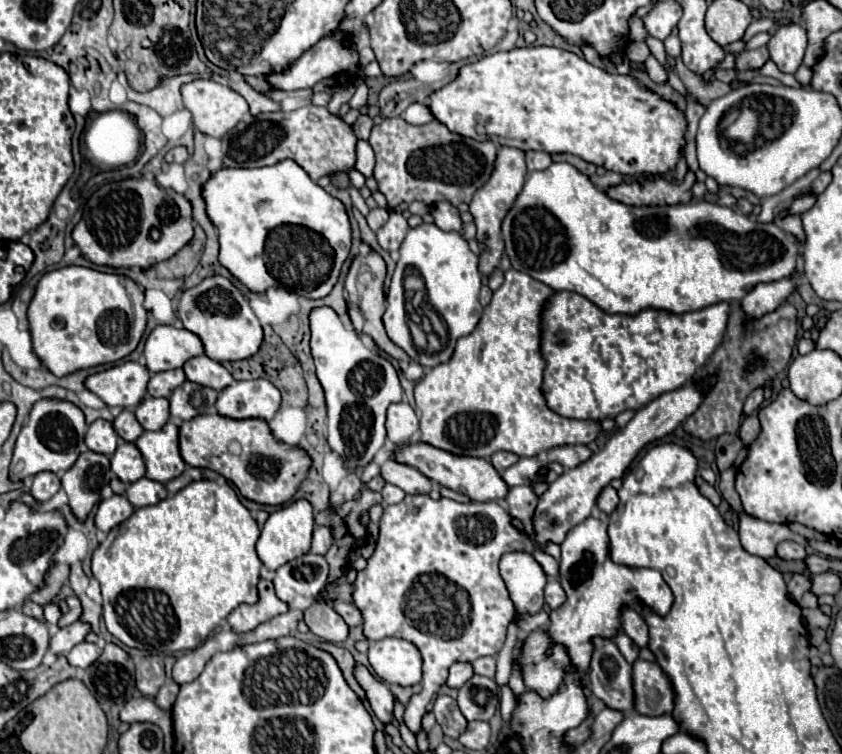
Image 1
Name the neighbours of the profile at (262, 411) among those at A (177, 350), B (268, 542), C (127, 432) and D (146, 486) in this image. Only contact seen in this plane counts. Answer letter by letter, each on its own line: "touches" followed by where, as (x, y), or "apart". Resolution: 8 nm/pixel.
A: apart
B: apart
C: apart
D: apart

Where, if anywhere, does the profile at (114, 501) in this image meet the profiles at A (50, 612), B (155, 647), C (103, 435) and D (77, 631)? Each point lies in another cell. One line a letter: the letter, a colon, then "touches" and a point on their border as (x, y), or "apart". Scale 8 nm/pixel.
A: apart
B: touches (120, 522)
C: apart
D: apart

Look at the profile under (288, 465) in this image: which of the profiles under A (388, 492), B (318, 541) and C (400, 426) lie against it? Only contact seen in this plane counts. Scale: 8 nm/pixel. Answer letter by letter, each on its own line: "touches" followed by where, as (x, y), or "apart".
A: apart
B: apart
C: apart

